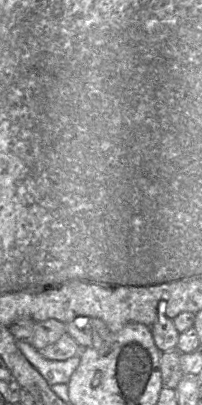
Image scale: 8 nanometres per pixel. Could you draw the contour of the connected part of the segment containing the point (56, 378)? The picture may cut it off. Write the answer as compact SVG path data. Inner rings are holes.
M28 341L17 342L19 350L50 387L56 384L67 384L80 363L80 354L63 361L49 360L43 357Z

